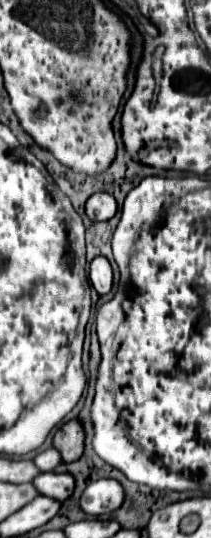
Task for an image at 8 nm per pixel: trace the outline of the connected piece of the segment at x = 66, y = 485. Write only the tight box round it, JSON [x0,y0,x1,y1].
[32,472,74,502]

